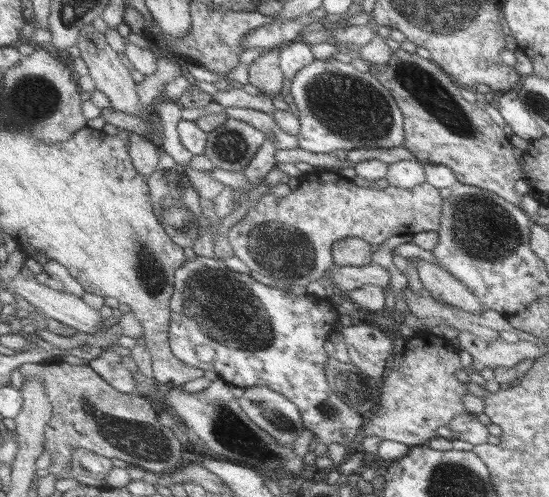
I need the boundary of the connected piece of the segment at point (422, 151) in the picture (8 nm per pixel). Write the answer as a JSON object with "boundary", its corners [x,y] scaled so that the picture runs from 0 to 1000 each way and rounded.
{"boundary":[[[727,101],[716,117],[699,131],[679,131],[674,139],[703,177],[712,181],[716,193],[727,205],[732,225],[740,235],[741,282],[738,296],[750,302],[761,322],[772,332],[814,332],[834,354],[834,366],[845,372],[887,380],[900,392],[913,396],[931,412],[949,414],[949,394],[940,390],[938,366],[951,354],[949,336],[938,320],[934,292],[916,256],[905,252],[887,229],[885,221],[854,209],[840,197],[840,177],[829,169],[823,157],[796,127],[781,125],[761,107],[745,107]]]}

